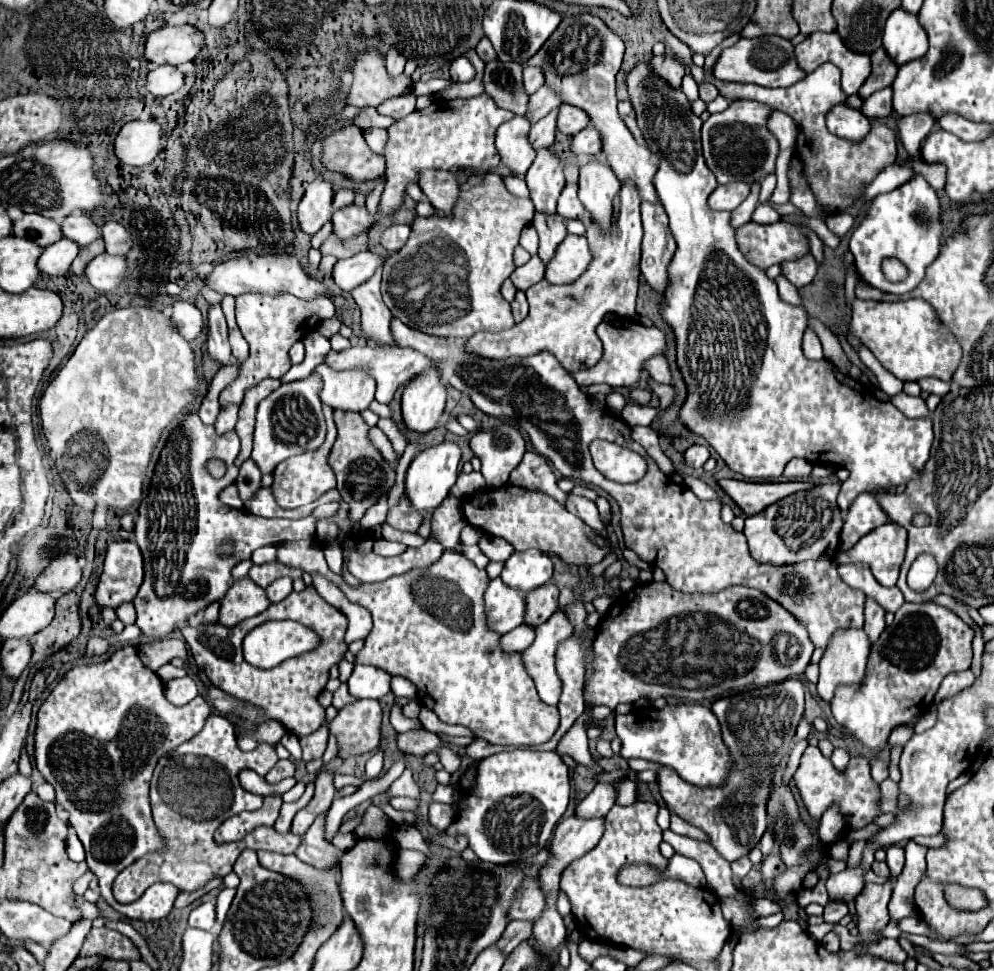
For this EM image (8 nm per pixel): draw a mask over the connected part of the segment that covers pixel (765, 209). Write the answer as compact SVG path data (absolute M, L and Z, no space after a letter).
M769 202L767 204L759 204L757 210L753 212L753 222L759 222L759 224L773 224L773 222L777 222L775 208Z

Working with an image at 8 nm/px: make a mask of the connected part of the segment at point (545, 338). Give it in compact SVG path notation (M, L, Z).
M623 184L621 192L615 200L615 228L611 230L611 236L603 236L603 232L595 232L595 224L587 220L587 214L583 218L583 224L587 224L587 240L591 244L591 250L595 252L595 260L587 268L587 272L575 282L567 286L555 286L547 280L541 280L539 284L531 286L525 294L529 300L529 314L523 322L515 324L511 330L503 332L477 332L469 338L467 348L483 358L491 360L503 360L507 356L531 356L541 350L549 350L557 356L557 360L567 368L569 372L591 368L595 362L599 362L603 348L595 334L595 328L601 324L603 316L615 313L622 317L632 318L636 314L635 296L637 296L637 280L639 280L639 254L641 254L641 214L639 214L639 194L635 192L633 184Z

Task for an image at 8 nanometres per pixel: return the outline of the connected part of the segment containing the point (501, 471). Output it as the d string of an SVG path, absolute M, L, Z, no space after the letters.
M501 424L493 430L473 434L471 450L481 460L481 474L489 490L497 490L509 482L509 474L525 454L525 440L517 428Z

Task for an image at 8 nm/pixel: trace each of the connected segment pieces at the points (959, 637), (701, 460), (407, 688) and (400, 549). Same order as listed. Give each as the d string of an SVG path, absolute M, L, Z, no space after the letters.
M905 602L897 612L891 626L885 628L883 636L875 642L867 662L867 676L859 688L839 688L839 696L831 702L831 710L835 720L845 726L871 754L879 754L887 748L887 738L893 728L911 722L913 718L921 716L932 704L941 680L951 672L961 672L971 666L971 640L973 630L951 610L937 606L933 602L923 604L909 604Z
M693 444L685 450L685 464L691 468L701 468L709 460L709 450L705 446Z
M393 678L391 682L391 690L395 696L415 696L415 686L409 682L409 680L403 680L403 678Z
M383 538L375 540L375 544L373 544L373 552L375 552L375 554L381 554L381 556L399 556L399 554L403 554L405 550L407 550L405 544L389 542L389 540L383 540Z

